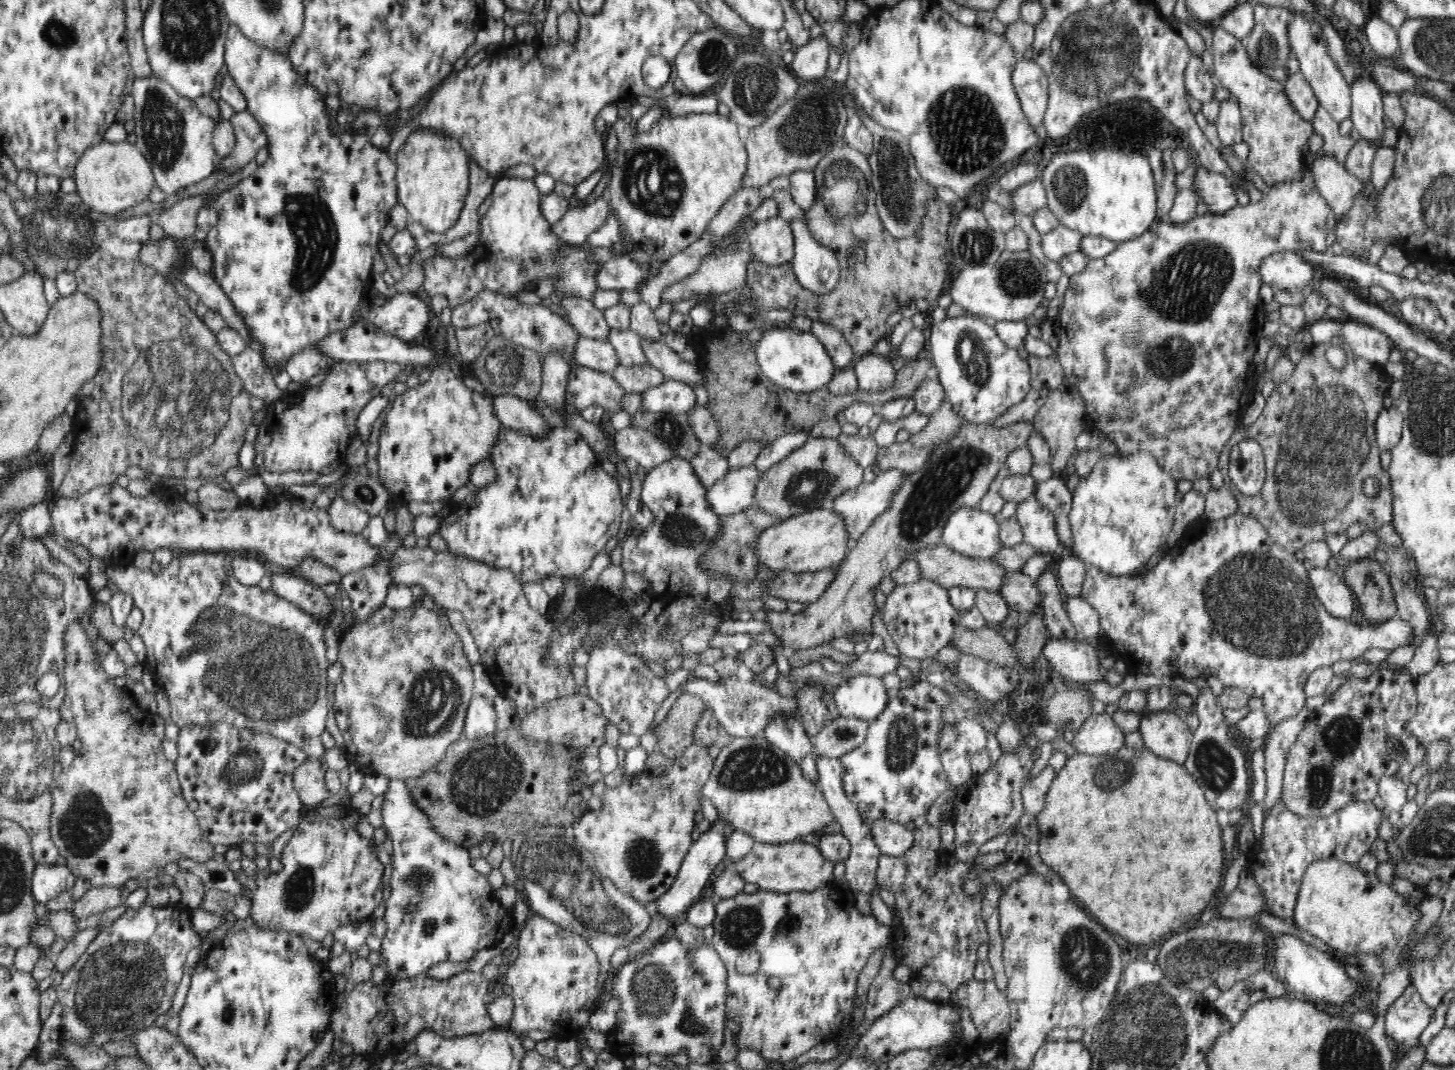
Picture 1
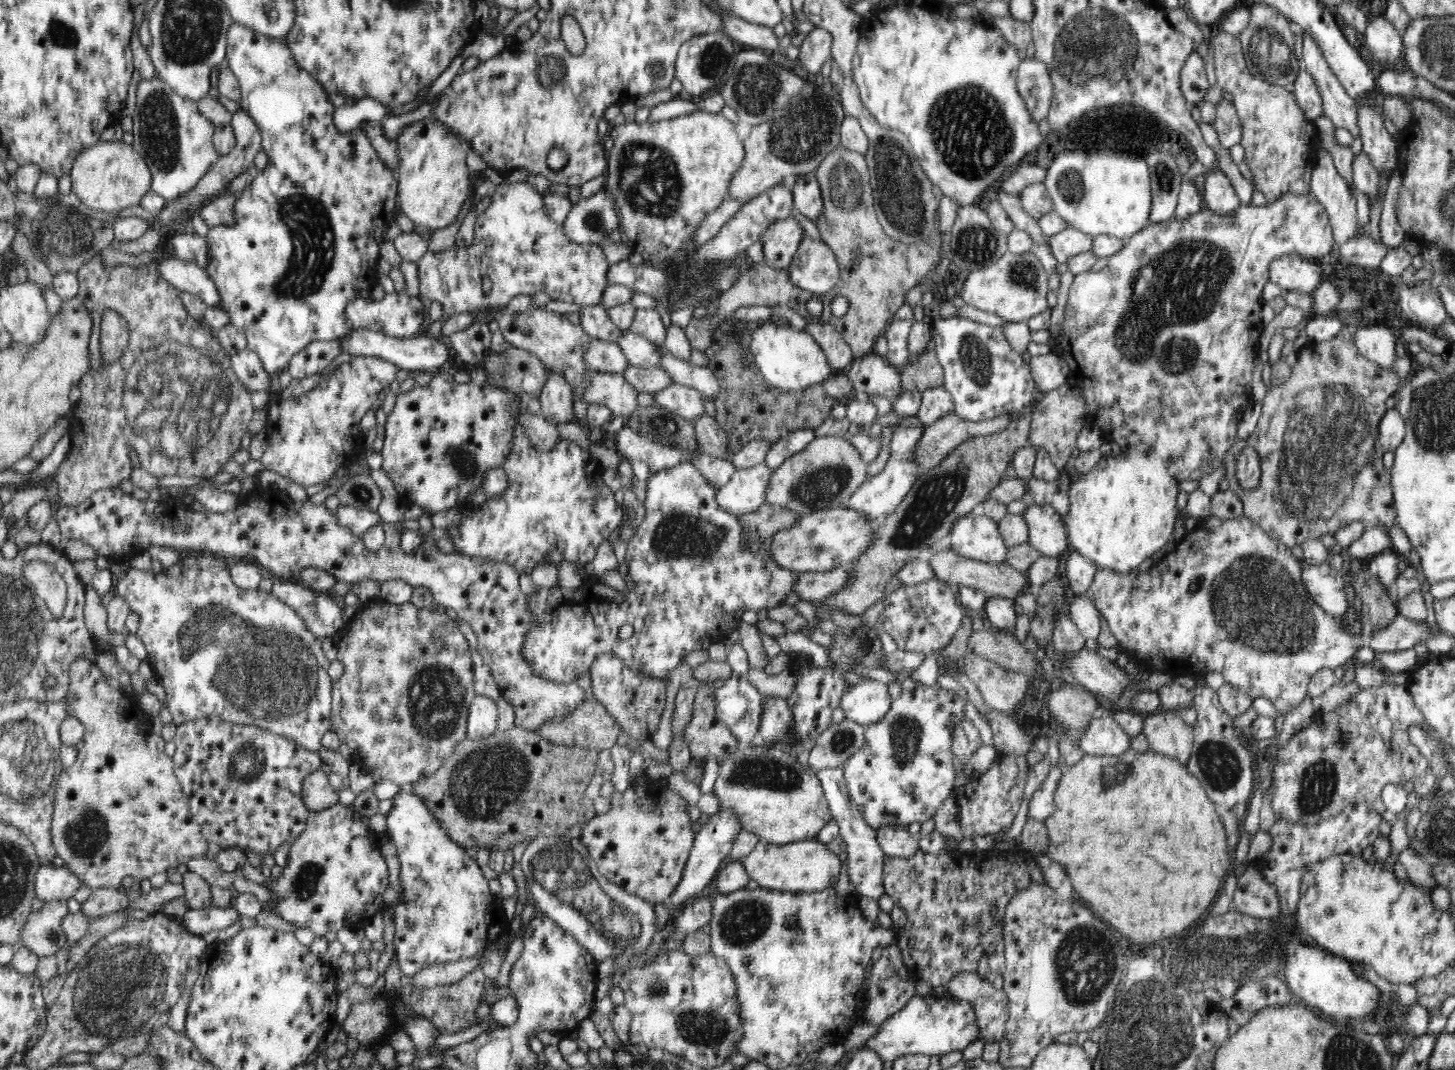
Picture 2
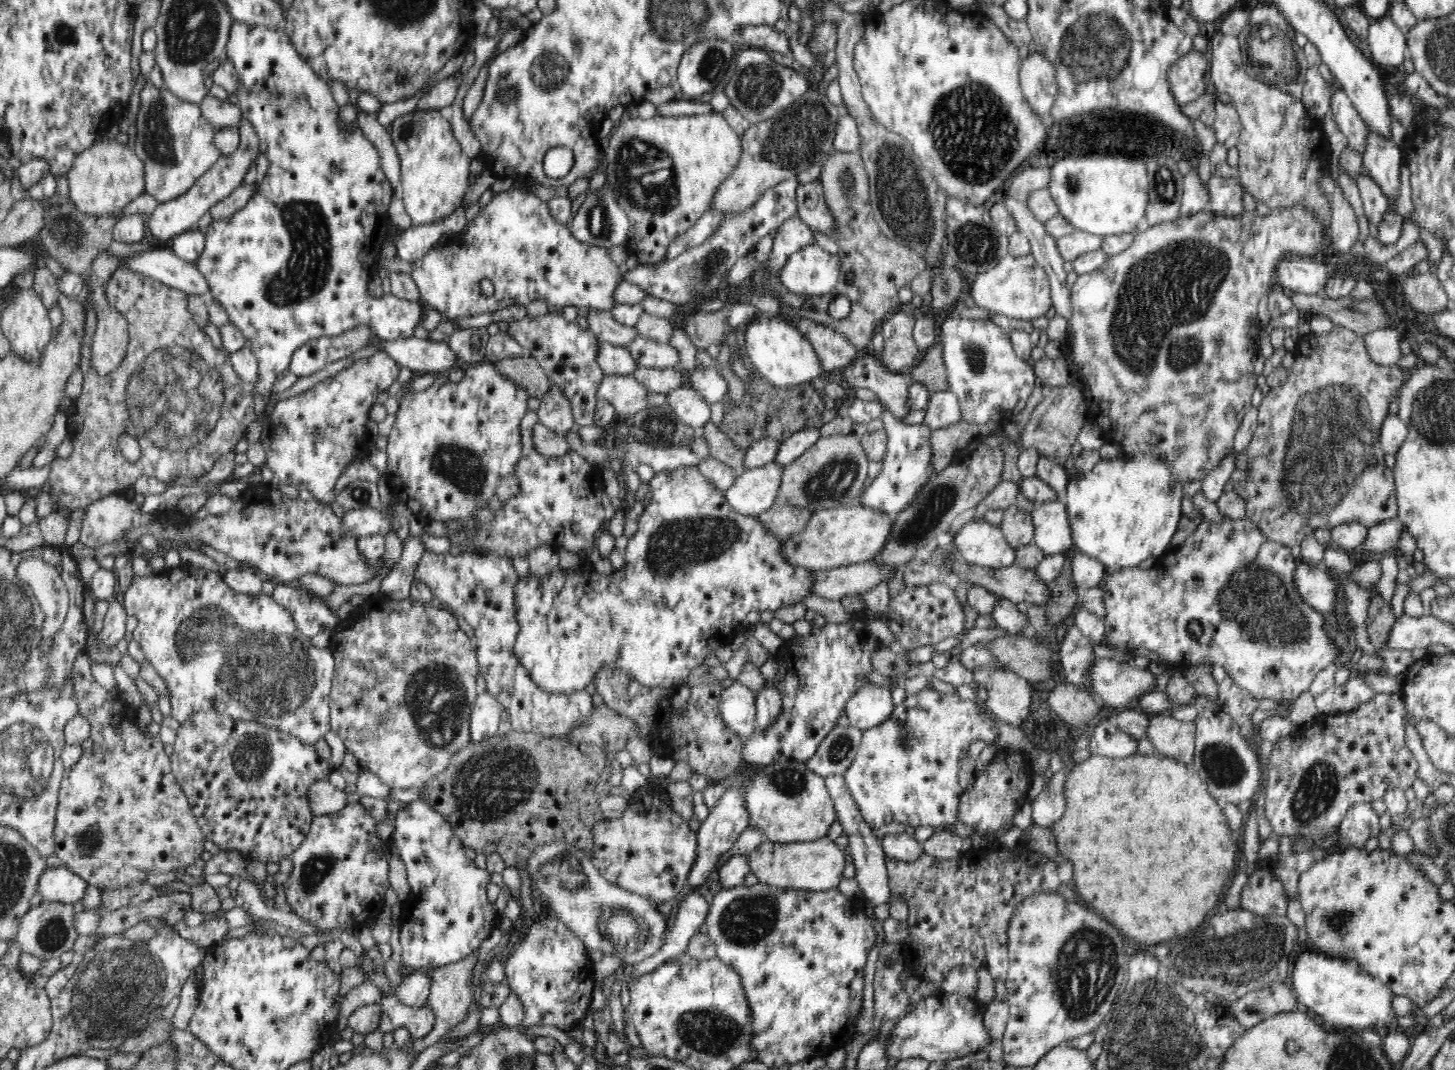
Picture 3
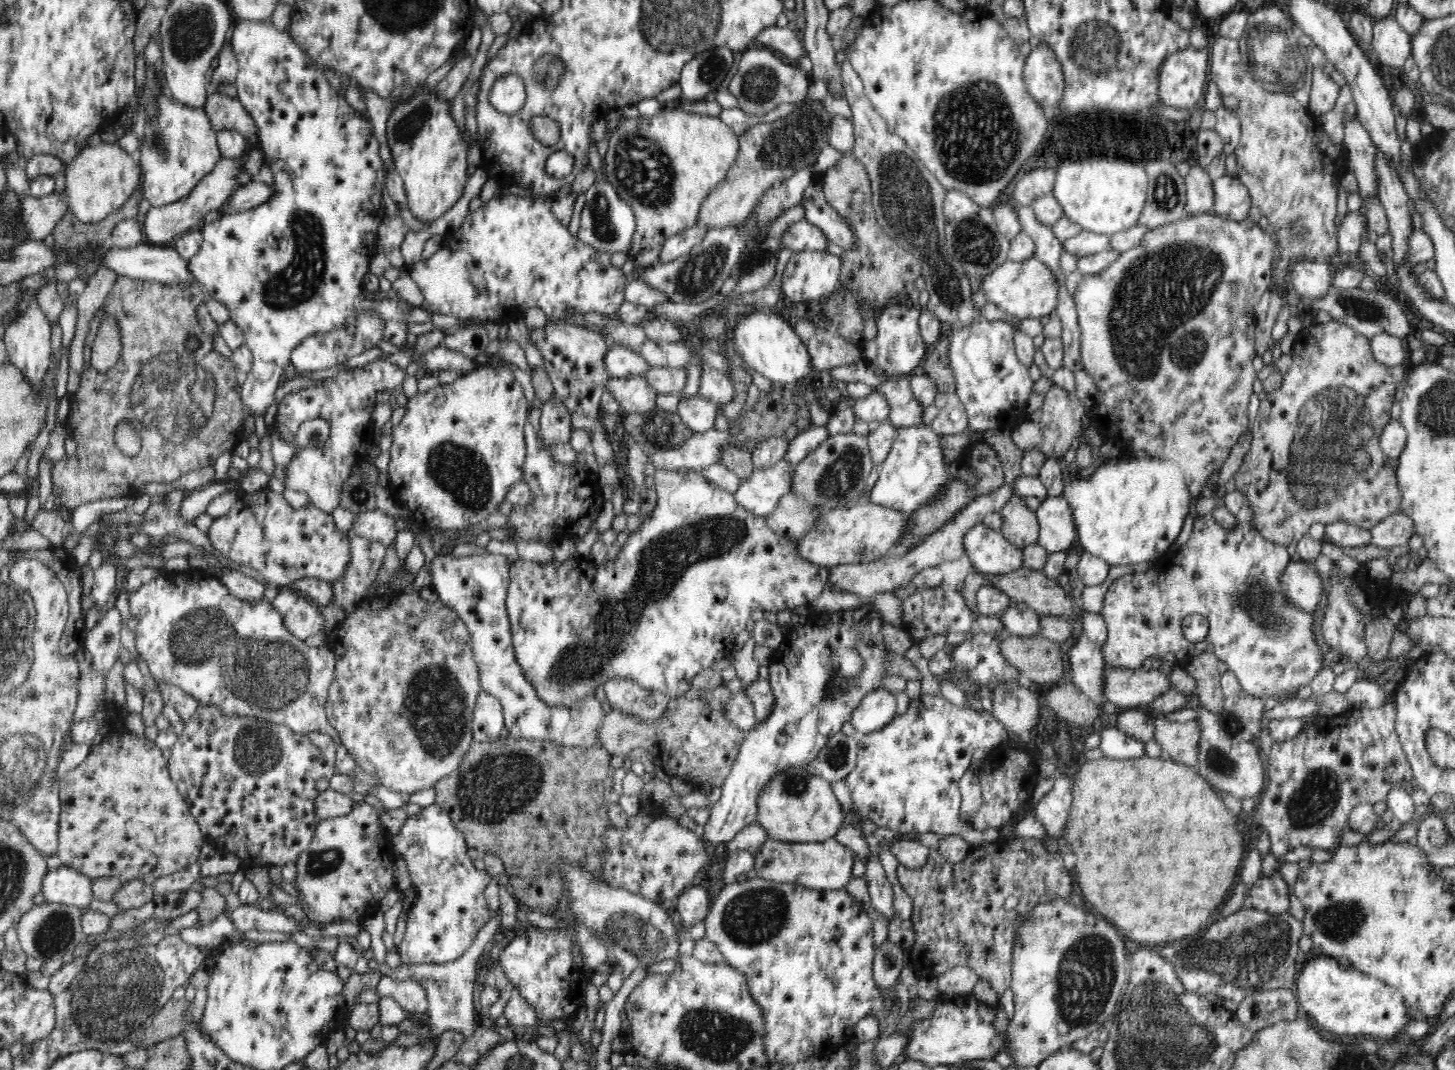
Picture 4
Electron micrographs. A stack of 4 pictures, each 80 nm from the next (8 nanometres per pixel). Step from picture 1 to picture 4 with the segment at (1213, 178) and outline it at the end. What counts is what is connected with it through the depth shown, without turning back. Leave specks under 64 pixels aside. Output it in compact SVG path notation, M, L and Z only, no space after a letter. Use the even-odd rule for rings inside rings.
M1223 175L1212 180L1214 187L1213 213L1223 219L1242 223L1248 219L1252 199L1248 189L1237 176Z

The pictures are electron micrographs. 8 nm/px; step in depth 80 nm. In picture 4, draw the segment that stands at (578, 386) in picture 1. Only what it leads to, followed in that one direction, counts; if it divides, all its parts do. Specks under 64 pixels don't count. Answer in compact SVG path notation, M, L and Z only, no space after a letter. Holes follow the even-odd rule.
M644 377L611 378L606 386L615 399L623 415L627 413L651 414L656 407L656 389Z

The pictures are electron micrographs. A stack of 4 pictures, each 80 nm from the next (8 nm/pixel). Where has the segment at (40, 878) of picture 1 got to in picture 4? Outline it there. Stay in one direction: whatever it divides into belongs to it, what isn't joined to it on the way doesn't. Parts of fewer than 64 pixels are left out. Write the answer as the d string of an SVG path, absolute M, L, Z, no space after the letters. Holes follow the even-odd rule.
M62 865L47 871L42 878L41 891L48 903L89 908L93 897L92 881L76 869Z

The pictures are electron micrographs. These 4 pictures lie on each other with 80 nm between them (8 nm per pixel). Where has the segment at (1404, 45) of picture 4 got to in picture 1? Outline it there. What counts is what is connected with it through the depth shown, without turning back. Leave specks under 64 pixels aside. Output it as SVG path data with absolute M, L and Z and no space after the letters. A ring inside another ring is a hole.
M1375 14L1368 17L1363 28L1372 50L1384 60L1390 60L1398 52L1398 32Z

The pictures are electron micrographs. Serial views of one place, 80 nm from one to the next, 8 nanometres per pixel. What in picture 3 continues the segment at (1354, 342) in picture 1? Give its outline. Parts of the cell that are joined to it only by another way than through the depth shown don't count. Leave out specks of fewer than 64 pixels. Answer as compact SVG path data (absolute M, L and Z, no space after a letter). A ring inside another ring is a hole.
M1378 328L1363 335L1366 351L1377 364L1390 367L1402 358L1400 332L1392 328Z

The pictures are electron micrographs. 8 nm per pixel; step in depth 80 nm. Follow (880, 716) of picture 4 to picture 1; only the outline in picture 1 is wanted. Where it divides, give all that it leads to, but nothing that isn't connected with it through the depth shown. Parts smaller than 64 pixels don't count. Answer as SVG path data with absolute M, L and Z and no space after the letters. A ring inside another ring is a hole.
M870 673L849 677L845 683L833 688L832 695L836 702L836 707L838 707L840 717L868 722L876 721L878 716L881 716L886 709L889 701L882 678Z

